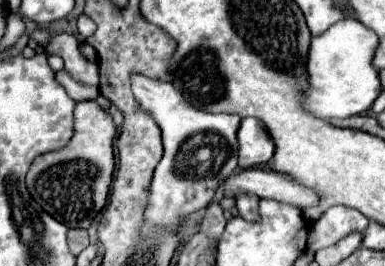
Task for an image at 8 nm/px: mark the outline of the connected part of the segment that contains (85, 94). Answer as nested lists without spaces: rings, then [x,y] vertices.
[[[62,69],[62,71],[56,73],[56,81],[66,89],[66,93],[68,93],[74,101],[92,99],[92,97],[98,95],[98,89],[96,89],[96,87],[88,87],[88,85],[82,85],[82,83],[74,81],[74,79],[66,73],[66,69]]]

